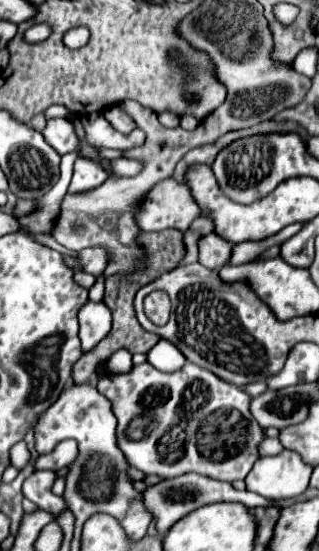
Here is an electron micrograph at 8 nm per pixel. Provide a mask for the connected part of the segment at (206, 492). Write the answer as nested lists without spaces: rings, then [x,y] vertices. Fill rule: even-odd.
[[[180,475],[176,479],[166,479],[154,487],[148,487],[144,493],[144,503],[150,509],[150,513],[156,517],[156,529],[160,535],[166,535],[166,531],[184,515],[188,515],[190,511],[208,505],[208,503],[218,503],[218,501],[234,501],[234,503],[242,503],[246,507],[276,507],[274,501],[268,501],[252,491],[236,491],[230,483],[224,481],[214,481],[210,477],[204,475]]]

